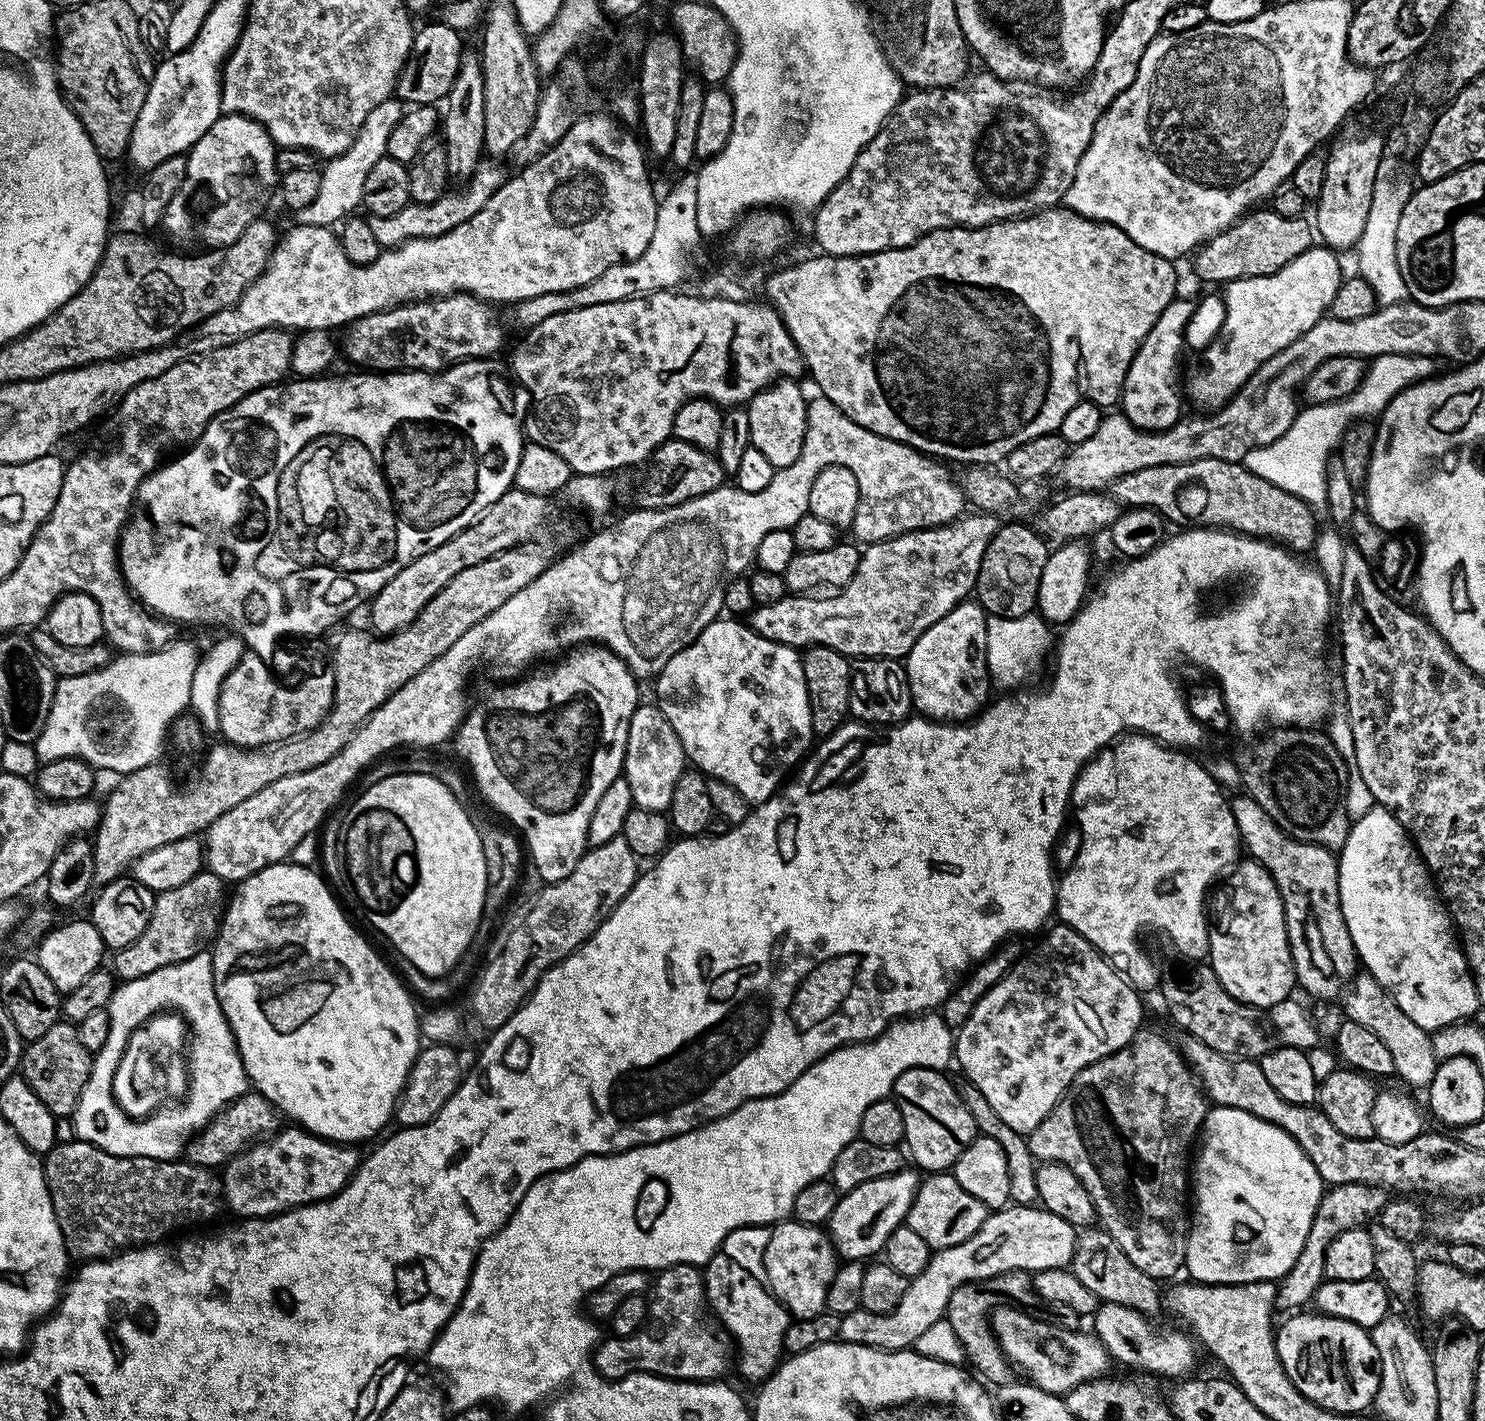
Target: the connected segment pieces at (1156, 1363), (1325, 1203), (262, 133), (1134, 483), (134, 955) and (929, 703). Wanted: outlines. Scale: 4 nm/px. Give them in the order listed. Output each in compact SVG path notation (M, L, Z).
M1102 1302L1090 1317L1091 1331L1108 1352L1113 1361L1125 1364L1128 1368L1141 1368L1156 1376L1176 1376L1184 1378L1196 1364L1196 1348L1191 1335L1183 1336L1172 1328L1159 1328L1149 1317L1142 1315L1130 1306L1118 1302Z
M1334 1184L1325 1191L1320 1199L1318 1210L1314 1214L1314 1222L1310 1226L1308 1241L1304 1243L1302 1254L1298 1254L1298 1262L1286 1273L1283 1280L1279 1281L1276 1289L1276 1303L1282 1309L1300 1310L1304 1304L1313 1299L1318 1286L1323 1284L1326 1277L1326 1250L1330 1242L1340 1233L1358 1228L1369 1223L1368 1216L1379 1217L1380 1212L1390 1199L1389 1193L1375 1184Z
M231 114L221 115L219 120L198 138L196 145L187 153L188 165L192 167L192 180L228 180L233 190L238 190L238 198L241 205L259 206L268 195L273 195L278 184L278 173L276 171L277 145L273 144L268 131L256 120L245 116L234 116Z
M1202 458L1194 462L1178 462L1166 466L1146 466L1146 470L1134 470L1134 474L1122 474L1122 478L1113 480L1110 494L1121 506L1129 508L1153 508L1159 516L1163 516L1169 525L1207 526L1230 532L1240 532L1244 536L1255 536L1269 542L1275 542L1297 554L1304 554L1313 547L1318 535L1313 509L1308 507L1302 498L1274 486L1274 482L1266 482L1266 478L1258 478L1243 462L1235 460L1219 460L1218 458Z
M207 870L197 872L190 882L182 882L182 886L174 886L170 890L159 893L154 902L154 914L150 914L150 922L146 922L146 930L138 938L138 942L130 942L130 946L119 949L116 956L110 960L110 968L117 981L123 982L142 978L146 974L154 974L154 970L162 970L162 966L170 966L178 962L186 962L194 958L194 954L207 952L211 949L216 933L220 931L220 922L224 918L226 895L224 896L225 881L219 880L214 873Z
M965 602L959 604L954 610L950 610L946 618L934 622L934 626L930 626L930 630L926 630L922 638L914 642L914 646L906 657L906 671L912 695L912 706L921 717L941 722L967 722L989 703L990 677L988 659L984 653L987 625L986 613L979 603Z

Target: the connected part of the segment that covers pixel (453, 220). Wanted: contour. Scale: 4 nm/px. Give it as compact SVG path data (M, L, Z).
M492 158L481 159L476 173L463 186L457 187L460 188L457 192L455 190L445 192L442 198L438 198L438 202L429 204L410 202L402 210L398 210L398 214L369 215L367 217L368 225L370 230L374 230L374 238L378 238L381 249L396 248L399 244L405 244L408 240L417 240L418 238L438 238L442 234L454 230L454 226L462 226L462 222L474 218L474 214L478 214L478 210L482 210L482 206L486 206L486 202L490 202L492 195L508 181L509 173L504 172L504 168L500 164L503 163Z

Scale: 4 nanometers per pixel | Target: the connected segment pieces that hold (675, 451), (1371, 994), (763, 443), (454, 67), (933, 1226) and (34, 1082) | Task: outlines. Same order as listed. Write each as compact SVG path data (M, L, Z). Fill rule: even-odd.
M675 438L665 440L656 449L655 460L656 465L648 472L648 485L640 492L639 507L657 509L678 506L682 502L725 487L726 473L720 465L719 458L711 451L694 446L690 442L682 442Z
M1360 974L1353 979L1350 987L1343 993L1343 1015L1349 1020L1358 1022L1358 1026L1366 1026L1366 1030L1372 1031L1384 1045L1390 1050L1394 1058L1394 1073L1401 1076L1408 1084L1423 1089L1429 1085L1435 1076L1438 1059L1435 1056L1432 1037L1418 1022L1406 1018L1402 1014L1402 1006L1394 1002L1392 995L1369 974Z
M792 378L777 380L768 385L760 393L748 401L746 407L750 418L751 447L762 450L770 466L776 469L790 466L798 454L802 454L802 442L806 434L806 418L808 417L808 400Z
M446 22L428 24L421 32L419 29L413 35L408 60L402 66L399 78L396 79L395 95L412 106L439 105L447 97L450 86L454 86L454 78L458 78L460 63L466 55L460 34Z
M951 1171L933 1172L921 1179L918 1190L914 1194L914 1202L908 1211L907 1224L915 1230L932 1249L958 1246L970 1238L970 1234L978 1234L978 1226L986 1222L990 1215L989 1208L978 1202L953 1178Z
M61 1022L50 1026L42 1038L27 1041L22 1052L19 1071L24 1080L42 1098L46 1110L56 1117L71 1117L76 1111L76 1103L92 1073L93 1053L88 1052L79 1038L75 1023Z

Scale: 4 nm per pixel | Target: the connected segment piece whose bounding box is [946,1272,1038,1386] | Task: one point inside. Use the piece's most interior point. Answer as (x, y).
(968, 1314)

